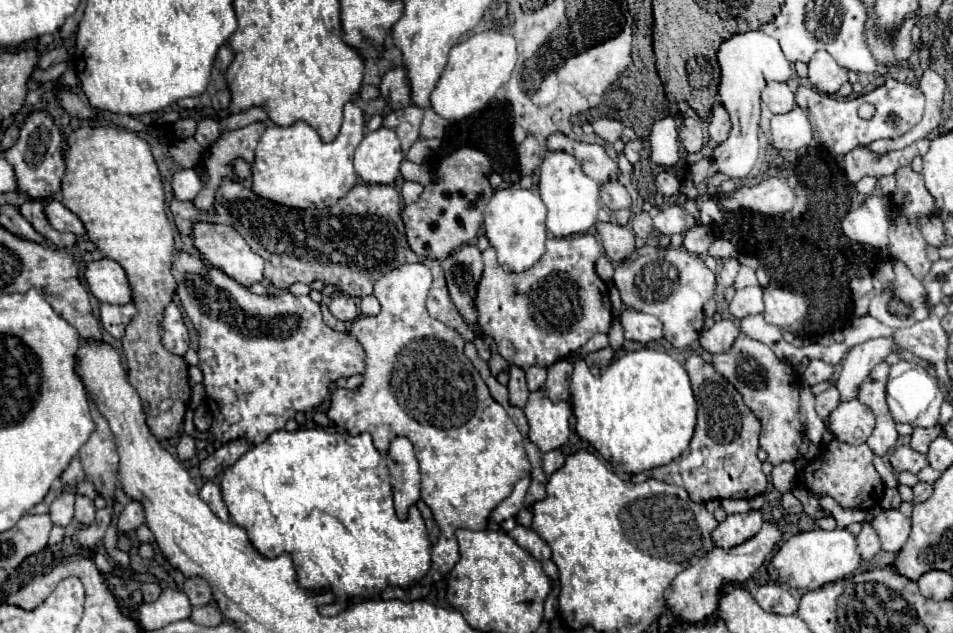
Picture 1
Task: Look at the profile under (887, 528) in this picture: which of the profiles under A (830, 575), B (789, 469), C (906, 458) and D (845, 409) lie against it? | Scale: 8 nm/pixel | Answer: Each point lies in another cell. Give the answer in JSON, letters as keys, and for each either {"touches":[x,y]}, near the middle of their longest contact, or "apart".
{"A":"apart","B":"apart","C":"apart","D":"apart"}

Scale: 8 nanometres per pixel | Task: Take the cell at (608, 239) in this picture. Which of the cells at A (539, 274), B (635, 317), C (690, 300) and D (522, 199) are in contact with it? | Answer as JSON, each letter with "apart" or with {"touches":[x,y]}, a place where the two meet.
{"A":{"touches":[600,242]},"B":"apart","C":{"touches":[623,260]},"D":"apart"}

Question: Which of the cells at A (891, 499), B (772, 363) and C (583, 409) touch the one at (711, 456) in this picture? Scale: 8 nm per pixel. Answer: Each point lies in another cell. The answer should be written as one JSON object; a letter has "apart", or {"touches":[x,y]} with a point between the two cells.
{"A":"apart","B":{"touches":[741,397]},"C":{"touches":[696,419]}}

